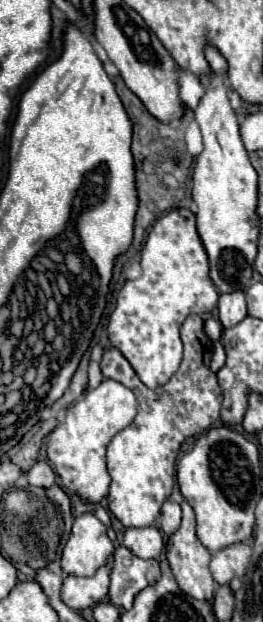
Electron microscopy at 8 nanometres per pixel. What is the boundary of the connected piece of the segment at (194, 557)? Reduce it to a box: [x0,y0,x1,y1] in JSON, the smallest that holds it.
[167,502,215,602]

